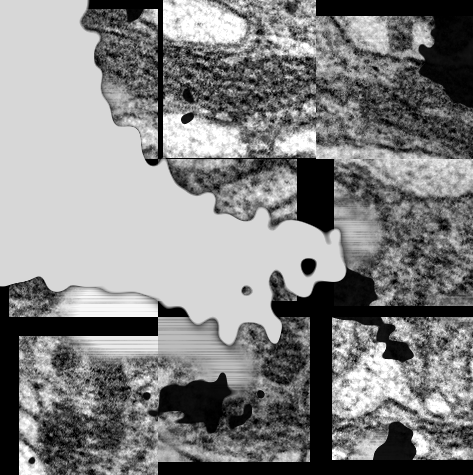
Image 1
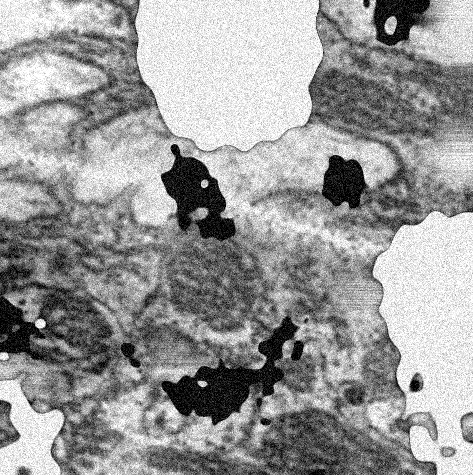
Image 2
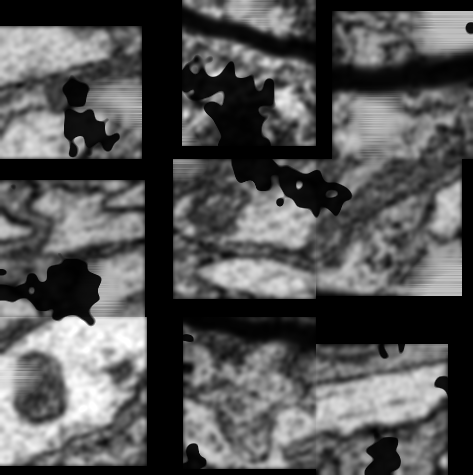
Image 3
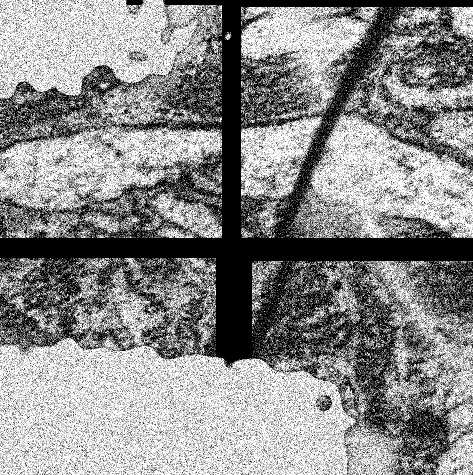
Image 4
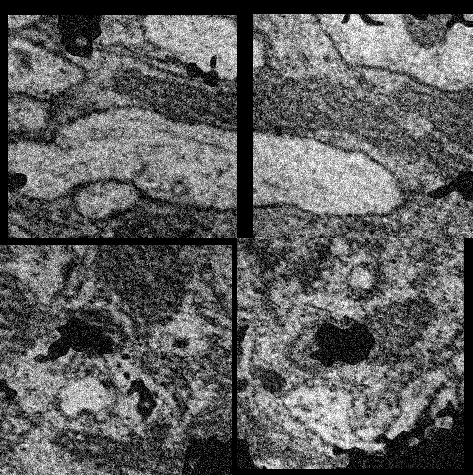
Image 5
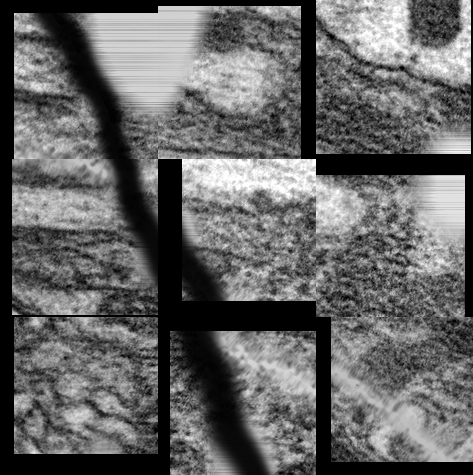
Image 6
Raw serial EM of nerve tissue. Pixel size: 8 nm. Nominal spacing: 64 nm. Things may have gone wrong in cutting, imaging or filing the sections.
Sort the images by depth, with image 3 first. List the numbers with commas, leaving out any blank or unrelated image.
3, 6, 2, 5, 4, 1

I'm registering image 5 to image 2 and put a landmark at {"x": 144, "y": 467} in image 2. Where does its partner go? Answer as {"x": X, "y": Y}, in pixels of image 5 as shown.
{"x": 61, "y": 452}

